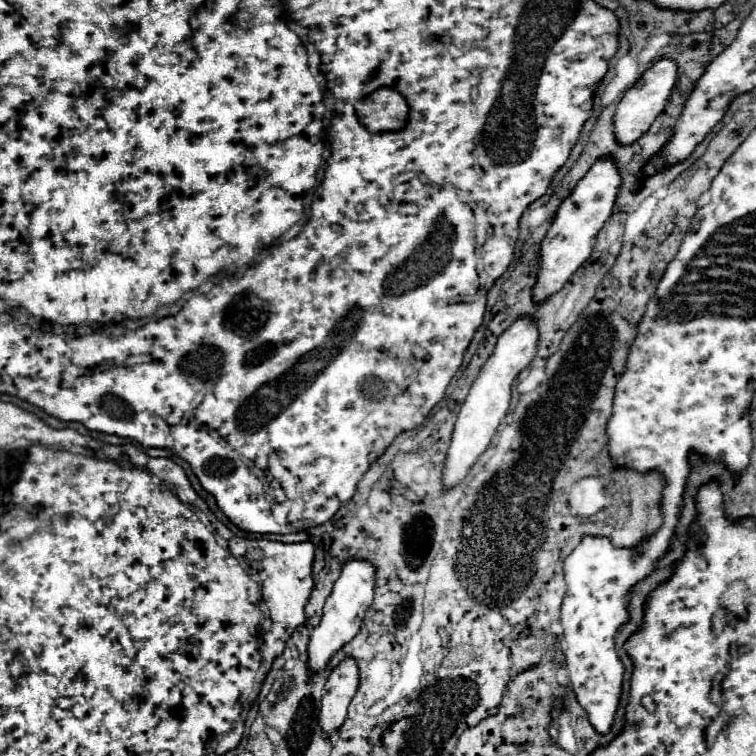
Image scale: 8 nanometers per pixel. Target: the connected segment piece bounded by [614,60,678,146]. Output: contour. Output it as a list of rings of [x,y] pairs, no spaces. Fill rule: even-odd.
[[[658,60],[642,74],[642,78],[632,88],[626,90],[626,94],[622,96],[622,100],[616,106],[616,114],[614,114],[614,136],[620,146],[630,146],[644,132],[648,132],[650,124],[656,120],[656,116],[666,106],[666,100],[668,100],[668,96],[674,88],[674,82],[676,82],[676,72],[678,70],[672,60]]]

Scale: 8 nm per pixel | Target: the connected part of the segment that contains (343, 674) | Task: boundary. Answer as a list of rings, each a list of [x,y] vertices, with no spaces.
[[[346,658],[332,670],[322,692],[322,708],[318,724],[328,740],[332,740],[340,732],[340,726],[346,720],[346,708],[356,688],[358,688],[358,666],[352,658]]]

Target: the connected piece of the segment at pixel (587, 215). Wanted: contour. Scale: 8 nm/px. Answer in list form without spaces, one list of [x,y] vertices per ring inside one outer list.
[[[602,158],[588,170],[588,174],[578,182],[572,194],[560,204],[556,218],[540,244],[538,274],[536,274],[536,284],[532,288],[534,304],[544,304],[552,294],[560,292],[564,284],[570,280],[570,276],[588,260],[596,234],[612,214],[618,188],[620,188],[620,174],[618,168],[614,166],[614,160]]]

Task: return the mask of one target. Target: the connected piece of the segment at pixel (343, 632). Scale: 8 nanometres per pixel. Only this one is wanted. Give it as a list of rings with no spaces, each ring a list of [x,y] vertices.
[[[366,560],[348,562],[342,568],[340,578],[336,580],[334,590],[324,604],[324,616],[320,624],[312,630],[310,644],[308,644],[308,664],[306,664],[308,672],[312,674],[322,672],[330,664],[332,656],[338,650],[342,650],[360,632],[364,614],[372,604],[372,598],[374,598],[374,566],[370,566],[370,562]]]

